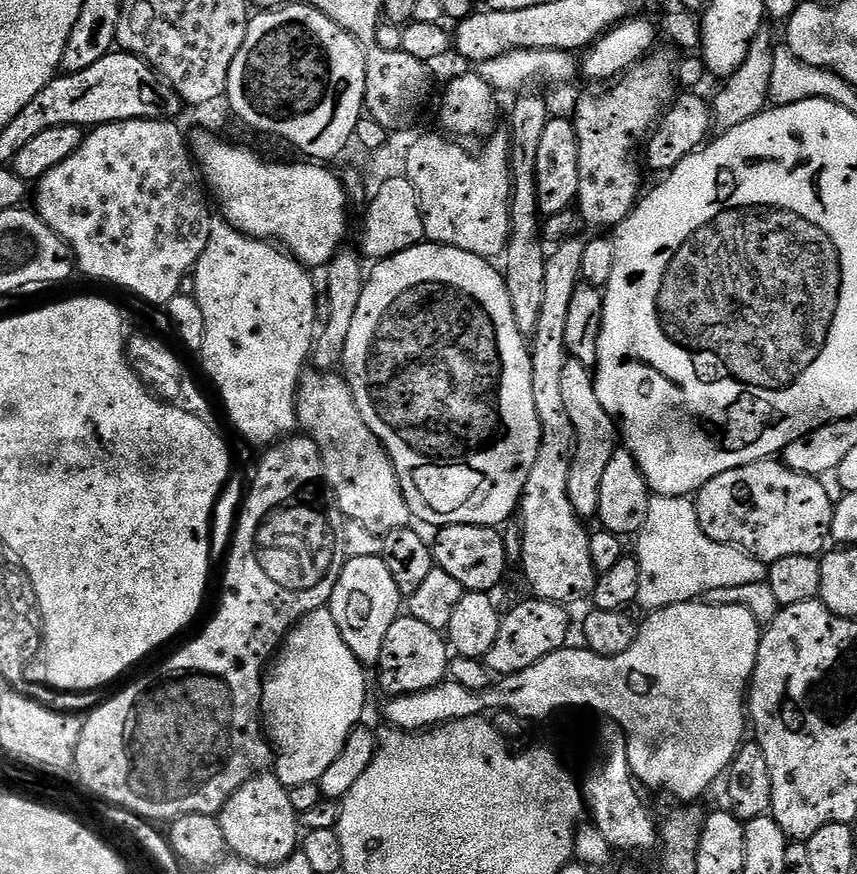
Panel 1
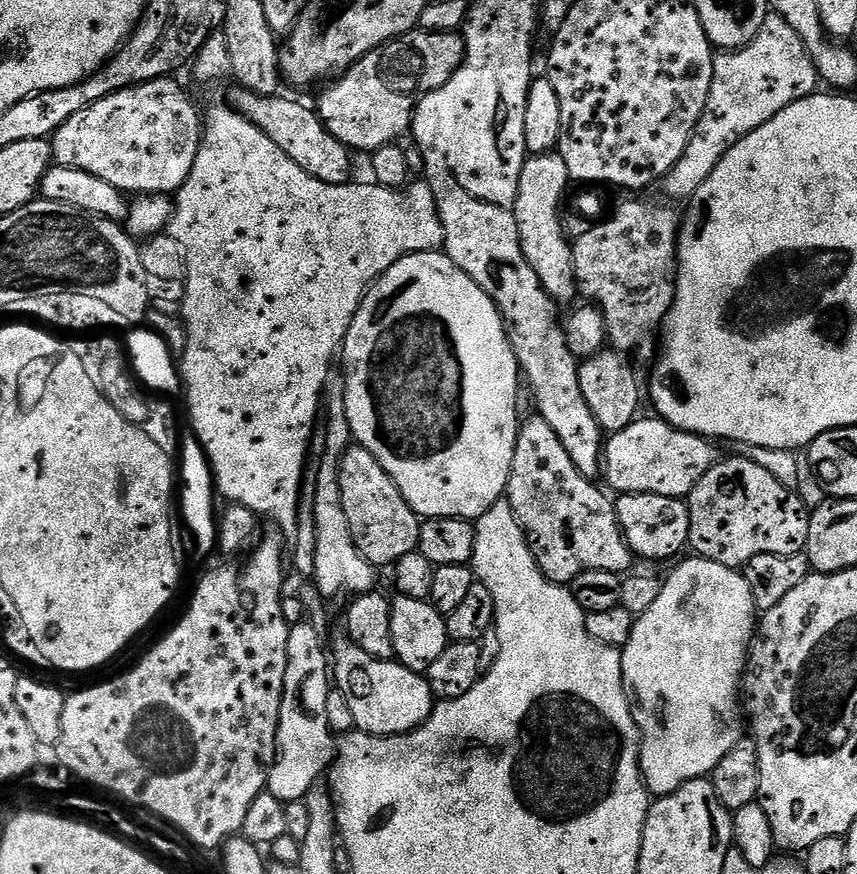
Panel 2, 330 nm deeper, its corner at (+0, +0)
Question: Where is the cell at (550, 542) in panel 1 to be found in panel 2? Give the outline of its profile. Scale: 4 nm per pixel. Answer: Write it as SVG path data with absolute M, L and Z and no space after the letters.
M536 414L533 415L533 420L525 419L521 423L520 432L516 435L506 499L512 503L512 512L528 539L528 545L542 574L554 584L571 585L574 578L590 570L624 574L634 563L632 551L628 549L628 543L624 541L624 534L620 531L615 503L611 499L608 501L609 493L603 487L595 488L592 484L595 483L583 476L574 462L570 462L570 454L566 454L566 448L562 446L562 442L558 442L558 434L550 430L550 422Z

